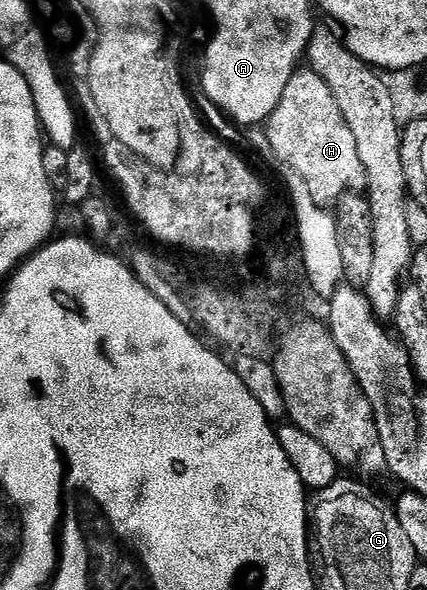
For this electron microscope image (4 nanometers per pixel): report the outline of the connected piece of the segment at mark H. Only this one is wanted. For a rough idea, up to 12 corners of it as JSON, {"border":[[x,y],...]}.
{"border":[[288,79],[264,122],[274,157],[318,205],[366,189],[328,83]]}

